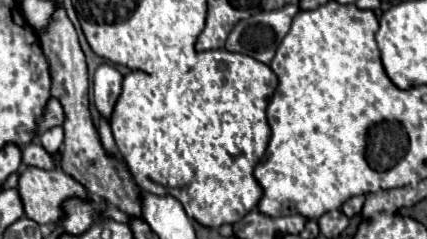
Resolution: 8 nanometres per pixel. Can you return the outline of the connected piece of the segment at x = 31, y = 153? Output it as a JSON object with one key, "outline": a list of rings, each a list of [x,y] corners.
{"outline":[[[33,142],[33,144],[27,144],[23,146],[23,164],[25,166],[37,166],[37,168],[43,168],[43,170],[53,170],[57,164],[59,164],[59,158],[53,158],[49,156],[41,144]]]}

